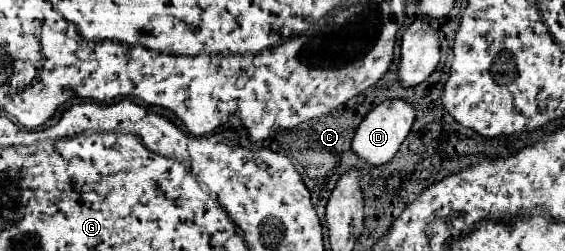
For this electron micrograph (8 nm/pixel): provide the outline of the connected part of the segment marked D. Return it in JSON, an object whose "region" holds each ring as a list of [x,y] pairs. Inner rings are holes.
{"region":[[[400,99],[384,101],[378,107],[374,107],[358,125],[352,137],[352,151],[366,163],[366,167],[380,167],[398,153],[402,141],[410,133],[412,123],[414,123],[414,107],[410,103],[400,101]]]}

